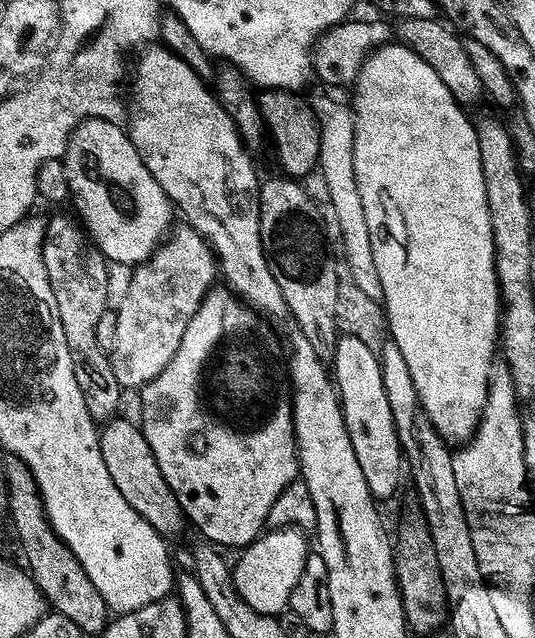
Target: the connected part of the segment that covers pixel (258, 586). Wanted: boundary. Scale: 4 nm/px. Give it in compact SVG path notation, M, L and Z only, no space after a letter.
M283 525L271 530L275 531L260 534L255 542L238 552L239 560L233 563L233 582L239 598L245 600L256 613L278 616L279 611L288 610L293 589L297 581L301 581L309 554L309 539L298 527Z

